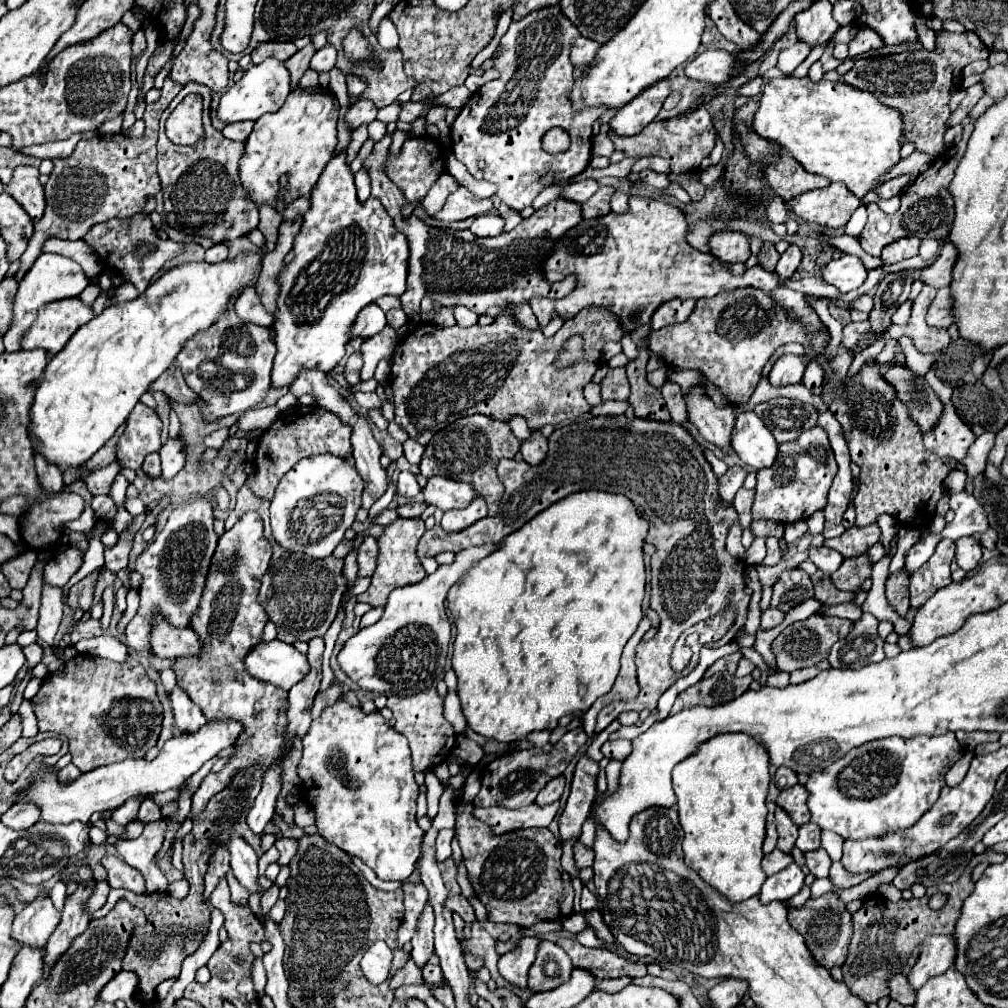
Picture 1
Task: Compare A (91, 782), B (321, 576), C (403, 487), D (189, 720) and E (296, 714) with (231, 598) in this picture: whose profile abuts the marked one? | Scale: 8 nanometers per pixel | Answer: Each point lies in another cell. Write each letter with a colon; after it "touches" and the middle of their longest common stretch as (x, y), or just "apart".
A: touches (231, 720)
B: touches (260, 582)
C: apart
D: touches (192, 701)
E: touches (287, 720)

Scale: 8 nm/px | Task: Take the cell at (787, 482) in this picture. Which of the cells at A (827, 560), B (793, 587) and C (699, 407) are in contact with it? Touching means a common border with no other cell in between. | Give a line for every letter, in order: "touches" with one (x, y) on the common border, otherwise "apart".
A: apart
B: apart
C: apart

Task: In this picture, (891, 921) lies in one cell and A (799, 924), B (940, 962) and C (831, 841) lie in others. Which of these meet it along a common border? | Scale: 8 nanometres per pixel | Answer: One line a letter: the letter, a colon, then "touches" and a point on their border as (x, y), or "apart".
A: touches (850, 940)
B: touches (932, 934)
C: apart

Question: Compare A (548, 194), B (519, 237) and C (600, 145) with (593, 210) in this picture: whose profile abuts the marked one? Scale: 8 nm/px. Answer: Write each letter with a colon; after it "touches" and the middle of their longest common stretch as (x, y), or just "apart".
A: apart
B: touches (581, 211)
C: apart

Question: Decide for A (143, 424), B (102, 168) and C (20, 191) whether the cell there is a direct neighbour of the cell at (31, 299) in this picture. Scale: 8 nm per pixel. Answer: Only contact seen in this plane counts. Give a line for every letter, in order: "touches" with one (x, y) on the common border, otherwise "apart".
A: apart
B: touches (30, 266)
C: apart

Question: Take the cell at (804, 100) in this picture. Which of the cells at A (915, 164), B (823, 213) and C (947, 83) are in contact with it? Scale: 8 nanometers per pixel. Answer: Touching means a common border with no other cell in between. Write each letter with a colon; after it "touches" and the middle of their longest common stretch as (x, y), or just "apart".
A: touches (886, 172)
B: touches (848, 189)
C: touches (880, 103)

